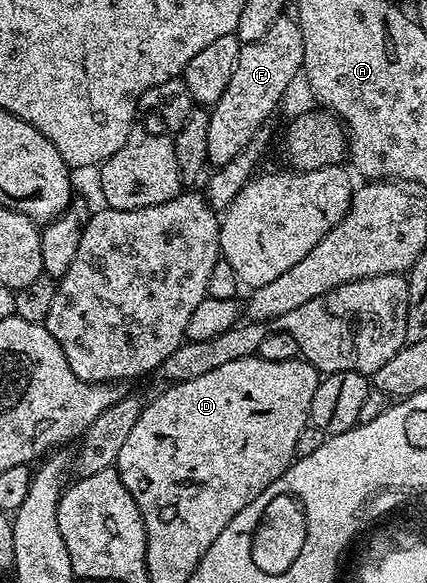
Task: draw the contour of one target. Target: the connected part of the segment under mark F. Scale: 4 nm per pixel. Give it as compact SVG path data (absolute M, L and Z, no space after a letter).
M283 17L277 19L260 37L260 41L242 44L238 60L232 73L232 81L228 81L228 89L224 89L224 97L216 101L214 106L209 108L210 120L208 121L208 163L211 168L217 169L228 161L231 161L250 141L253 135L264 127L265 119L278 107L278 102L286 95L290 82L299 78L302 71L302 58L304 57L304 37L293 18Z

